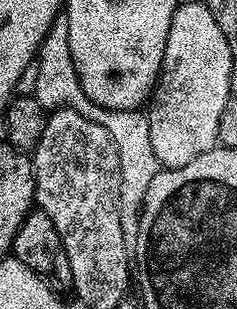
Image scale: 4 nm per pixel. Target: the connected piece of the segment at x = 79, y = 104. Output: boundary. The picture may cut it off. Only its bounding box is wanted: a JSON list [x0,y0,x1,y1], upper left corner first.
[33,17,159,249]

